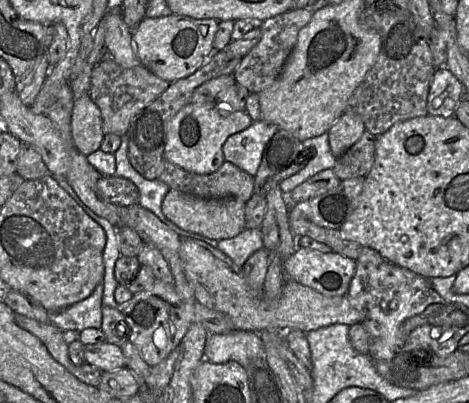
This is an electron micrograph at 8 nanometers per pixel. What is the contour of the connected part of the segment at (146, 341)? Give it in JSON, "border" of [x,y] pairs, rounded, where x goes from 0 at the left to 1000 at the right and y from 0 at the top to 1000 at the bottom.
{"border":[[[333,695],[318,720],[286,730],[273,749],[254,759],[254,769],[277,816],[275,846],[286,854],[320,911],[348,896],[384,856],[412,801],[431,804],[446,829],[475,829],[503,819],[480,779],[448,767],[422,747],[390,749],[369,702],[341,695]]]}

